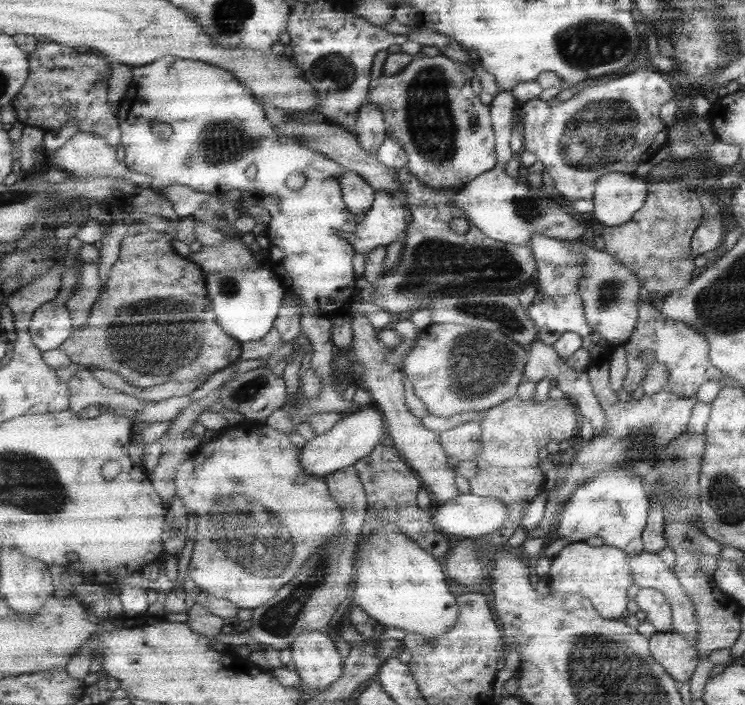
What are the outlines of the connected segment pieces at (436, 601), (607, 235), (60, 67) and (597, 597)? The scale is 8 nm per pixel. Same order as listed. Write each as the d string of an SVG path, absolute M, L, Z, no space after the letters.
M377 524L377 532L369 538L363 538L361 550L355 556L355 592L353 592L353 604L359 606L367 616L371 616L379 626L383 628L397 628L405 634L417 634L423 638L443 638L459 624L459 598L449 588L445 574L445 566L439 562L439 558L433 558L431 552L427 552L419 542L411 540L407 534L399 530L397 524Z
M679 182L647 184L643 206L631 216L631 224L603 230L605 252L617 256L621 264L631 268L639 286L651 296L653 308L659 308L667 294L687 288L695 272L695 256L691 254L691 238L703 220L703 208L695 188Z
M39 42L37 50L31 54L31 80L23 86L23 92L13 100L13 108L23 126L41 128L45 132L59 132L63 124L77 120L81 132L101 136L109 146L119 146L123 140L123 130L119 126L119 108L111 112L109 104L109 60L97 52L77 52L77 48L67 48L55 42Z
M575 542L565 546L559 556L551 564L549 586L551 594L581 594L591 600L595 610L607 620L623 620L629 604L629 588L631 588L631 572L629 572L631 556L625 550L599 546L593 548L585 542Z

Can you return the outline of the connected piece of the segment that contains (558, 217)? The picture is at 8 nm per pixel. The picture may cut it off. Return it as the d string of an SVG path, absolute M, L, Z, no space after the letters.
M501 92L493 104L491 104L491 122L495 122L495 134L497 134L497 150L499 150L499 164L491 170L473 180L471 184L459 188L455 194L455 204L463 210L465 220L481 230L487 238L499 240L503 244L515 244L531 248L531 240L535 236L547 236L563 242L577 242L577 238L583 236L585 228L583 224L571 216L569 208L563 208L563 202L559 202L555 196L549 196L547 192L533 192L529 184L517 182L515 176L507 172L507 164L513 158L511 150L511 132L513 132L513 118L519 118L519 100L513 96L513 92Z

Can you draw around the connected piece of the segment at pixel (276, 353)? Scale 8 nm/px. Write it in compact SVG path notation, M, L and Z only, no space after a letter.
M273 326L271 334L265 336L263 340L255 340L255 342L245 342L245 344L243 344L241 362L247 362L247 360L263 360L263 362L267 362L269 366L273 366L275 362L279 362L281 358L285 358L287 364L289 364L291 358L295 358L295 354L299 352L299 348L301 348L305 354L315 350L315 346L313 346L313 342L309 340L309 336L301 334L297 340L287 342L285 338L281 338L281 332Z

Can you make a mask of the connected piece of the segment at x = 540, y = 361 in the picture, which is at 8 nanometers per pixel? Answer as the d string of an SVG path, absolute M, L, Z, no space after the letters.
M541 338L527 350L529 352L529 360L527 360L527 372L525 372L525 380L527 382L543 382L543 380L555 380L555 382L559 382L559 390L561 392L565 392L565 396L569 398L569 400L575 400L575 404L577 404L577 408L579 408L579 420L581 420L581 424L583 422L591 422L591 426L595 428L595 436L603 436L603 432L607 430L607 424L609 424L609 420L607 420L607 416L605 416L605 410L603 410L603 404L601 404L601 400L597 398L597 394L595 394L595 388L593 388L593 384L591 384L591 376L589 374L583 374L583 372L575 372L573 368L569 368L567 366L567 360L565 358L561 358L559 356L559 352L557 352L557 348L555 346L549 346L549 344L545 344Z

